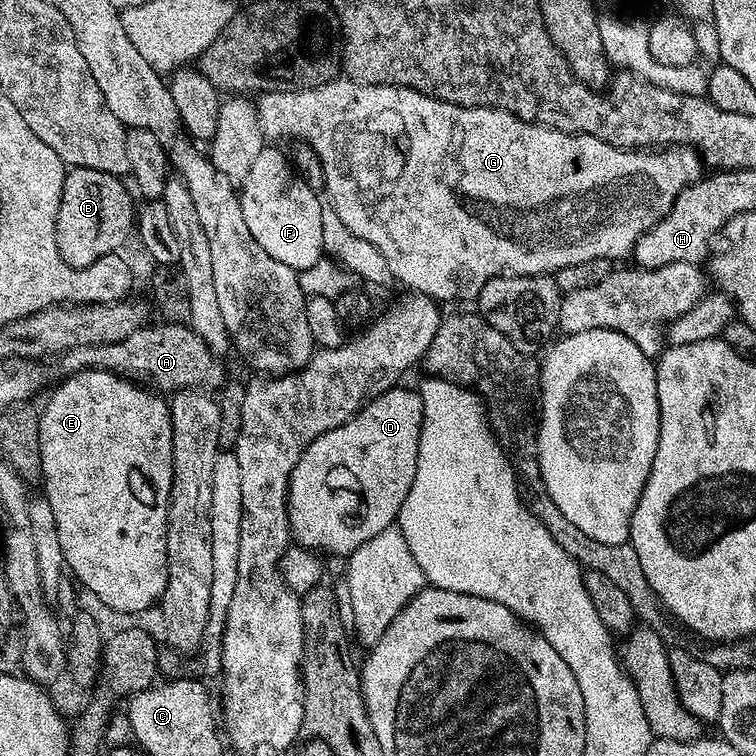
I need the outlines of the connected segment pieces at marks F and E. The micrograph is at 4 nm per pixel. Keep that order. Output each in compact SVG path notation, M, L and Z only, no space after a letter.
M265 146L258 154L254 166L250 166L250 174L246 174L244 183L239 185L238 195L242 206L242 218L246 218L246 226L250 234L254 234L254 242L262 246L278 262L290 266L297 273L314 266L324 255L322 246L322 206L317 189L308 185L297 173L293 161L279 152L279 147Z
M86 368L82 372L73 372L63 377L64 381L51 389L52 397L42 404L40 413L40 476L44 480L44 496L48 499L48 508L52 511L52 520L56 523L55 547L62 550L64 562L69 573L76 575L85 593L94 595L118 611L144 610L155 605L166 590L168 577L168 503L172 489L172 423L170 422L169 401L163 395L141 386L125 376L116 376L113 372Z

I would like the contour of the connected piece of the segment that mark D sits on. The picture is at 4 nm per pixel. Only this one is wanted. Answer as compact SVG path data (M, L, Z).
M397 386L374 398L356 416L342 426L326 430L298 458L298 466L290 474L288 483L288 517L292 538L297 545L317 554L329 552L332 556L347 558L362 542L370 542L374 534L397 523L402 502L414 486L414 470L418 470L418 442L422 434L422 398L415 387Z

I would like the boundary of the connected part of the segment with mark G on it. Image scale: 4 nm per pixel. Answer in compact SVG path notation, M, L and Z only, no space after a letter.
M337 78L326 82L322 86L301 88L299 92L265 92L255 101L255 106L262 130L269 141L280 142L276 140L297 139L296 141L304 141L315 150L322 162L322 170L324 171L323 191L332 199L334 210L338 210L338 218L342 218L342 223L349 230L354 230L354 234L358 234L358 238L366 238L366 242L370 242L370 246L374 246L374 250L378 250L378 254L382 254L382 258L386 258L386 266L390 266L393 281L399 282L401 280L406 286L405 289L421 292L424 296L431 296L437 302L445 302L444 300L475 301L482 290L482 286L486 286L486 282L494 279L495 276L542 276L545 274L554 274L562 266L574 266L574 262L590 262L590 258L606 258L613 262L619 261L619 256L624 256L627 252L629 255L635 249L638 238L643 232L650 230L672 209L674 202L678 198L678 194L682 194L684 188L689 188L690 185L695 184L702 176L702 171L700 172L702 157L699 151L691 146L664 146L659 150L615 148L606 142L602 142L602 138L594 138L581 132L563 132L557 128L547 128L541 124L531 124L501 108L463 108L457 104L436 100L432 96L416 92L413 88L401 88L398 84L363 84L357 80Z

